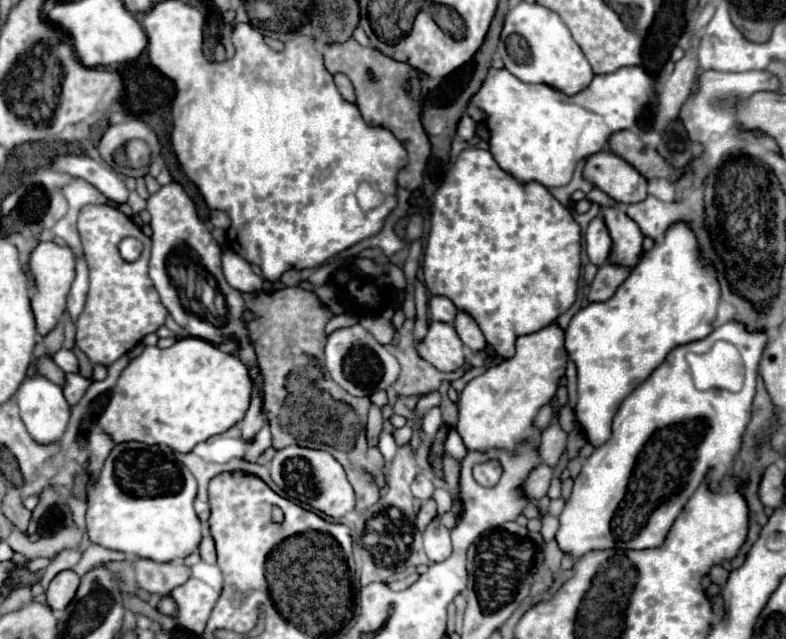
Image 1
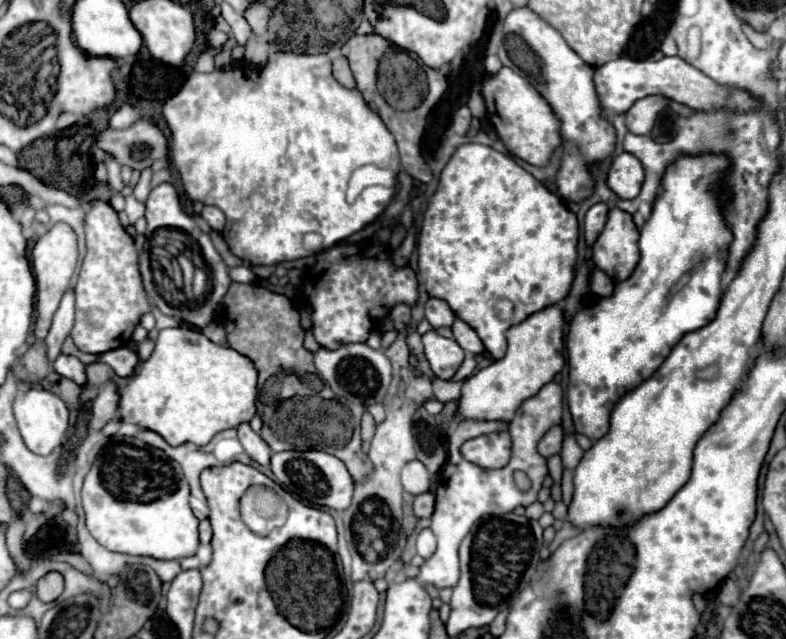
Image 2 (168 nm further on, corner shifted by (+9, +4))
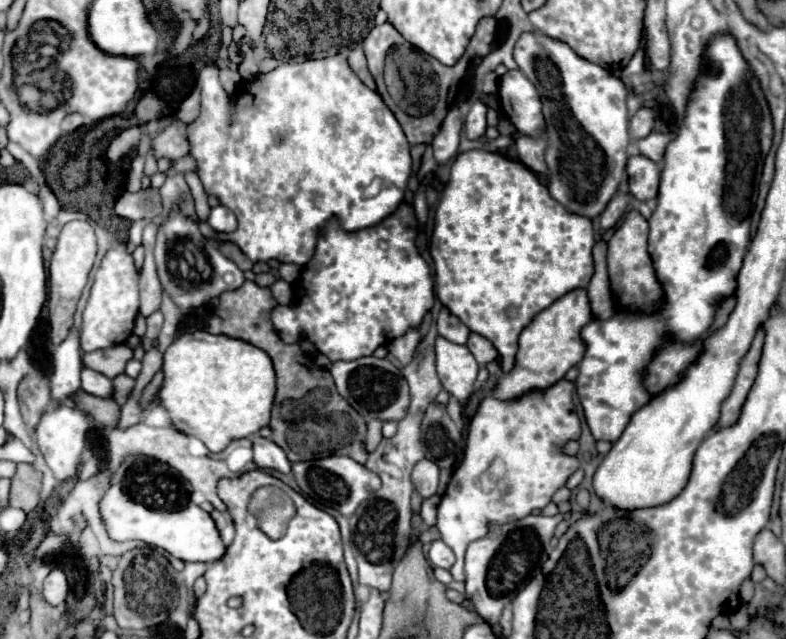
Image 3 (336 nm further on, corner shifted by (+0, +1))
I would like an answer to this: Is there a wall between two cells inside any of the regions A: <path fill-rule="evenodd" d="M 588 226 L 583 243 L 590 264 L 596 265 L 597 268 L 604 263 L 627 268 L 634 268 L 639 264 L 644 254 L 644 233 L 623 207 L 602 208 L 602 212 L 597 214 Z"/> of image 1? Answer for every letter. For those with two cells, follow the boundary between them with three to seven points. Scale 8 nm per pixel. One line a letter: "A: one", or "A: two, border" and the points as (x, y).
A: two, border (601, 213), (611, 240), (606, 262)

